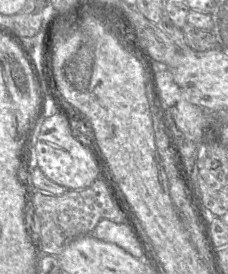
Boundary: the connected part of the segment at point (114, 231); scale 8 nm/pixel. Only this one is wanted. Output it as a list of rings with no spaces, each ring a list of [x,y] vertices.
[[[102,219],[90,234],[99,240],[118,245],[136,258],[145,257],[145,248],[129,222],[116,223]]]

